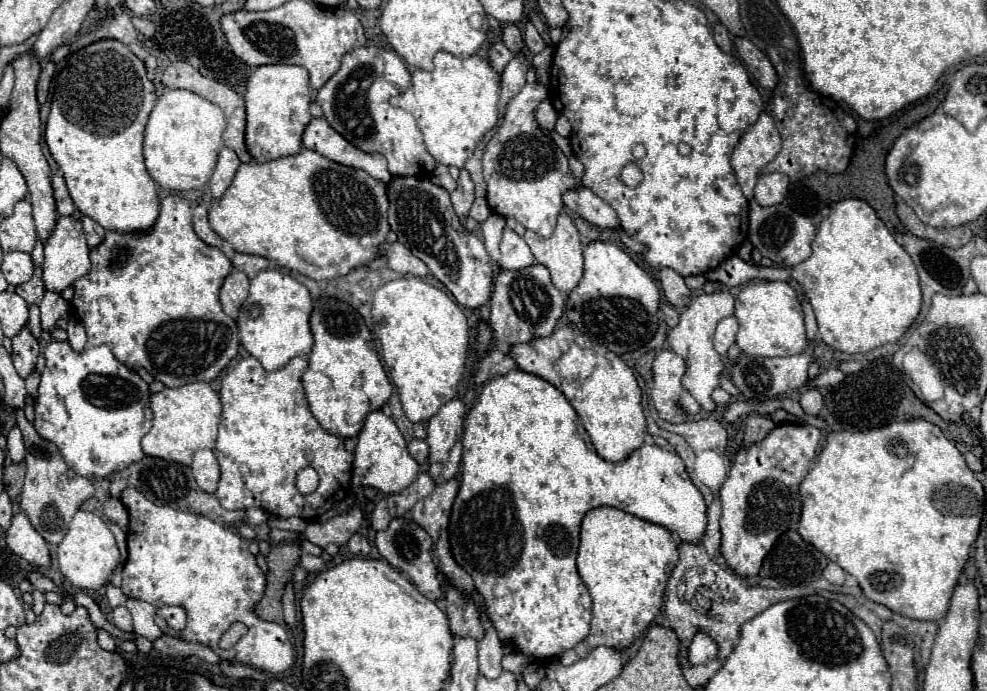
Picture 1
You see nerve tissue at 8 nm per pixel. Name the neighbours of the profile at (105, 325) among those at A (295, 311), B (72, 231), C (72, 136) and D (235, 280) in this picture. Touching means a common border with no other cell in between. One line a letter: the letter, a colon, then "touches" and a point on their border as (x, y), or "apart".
A: touches (237, 331)
B: touches (88, 271)
C: touches (140, 230)
D: touches (219, 297)

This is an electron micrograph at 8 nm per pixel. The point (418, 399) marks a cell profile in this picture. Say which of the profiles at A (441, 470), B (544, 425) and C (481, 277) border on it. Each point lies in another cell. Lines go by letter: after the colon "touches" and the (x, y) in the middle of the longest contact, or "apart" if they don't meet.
A: touches (439, 408)
B: apart
C: touches (457, 302)

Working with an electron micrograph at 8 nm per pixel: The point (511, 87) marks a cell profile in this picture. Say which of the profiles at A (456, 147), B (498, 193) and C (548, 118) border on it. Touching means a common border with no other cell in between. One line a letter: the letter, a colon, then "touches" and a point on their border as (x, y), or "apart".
A: touches (499, 95)
B: touches (511, 98)
C: apart

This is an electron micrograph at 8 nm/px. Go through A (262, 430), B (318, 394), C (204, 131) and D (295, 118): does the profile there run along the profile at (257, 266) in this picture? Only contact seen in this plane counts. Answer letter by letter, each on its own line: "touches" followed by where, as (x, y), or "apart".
A: apart
B: apart
C: apart
D: apart

